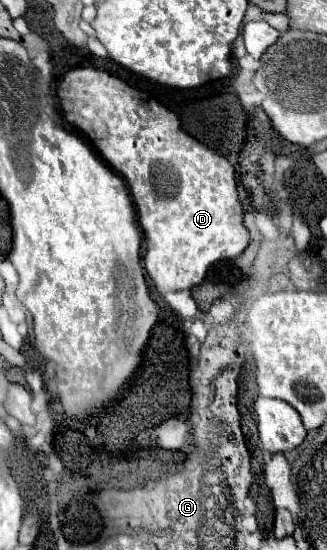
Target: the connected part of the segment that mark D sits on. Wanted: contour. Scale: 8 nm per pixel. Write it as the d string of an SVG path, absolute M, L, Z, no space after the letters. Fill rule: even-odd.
M91 67L71 69L59 85L59 99L63 117L81 129L82 134L91 139L89 142L97 147L95 149L101 153L101 157L127 179L147 241L143 261L145 271L161 295L171 291L191 291L193 287L201 285L213 263L239 257L247 249L249 231L243 225L243 207L235 185L233 165L181 131L179 119L173 115L173 111L165 109L155 99L145 97L141 91L129 87L121 79Z

